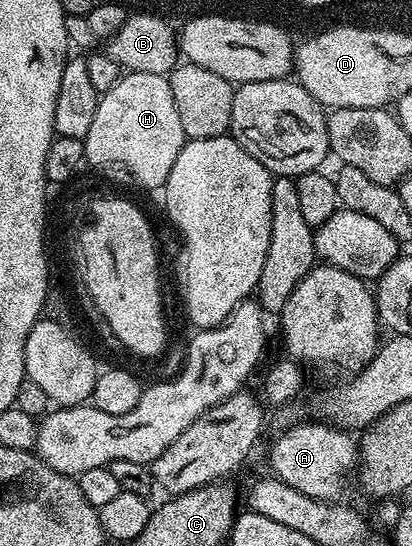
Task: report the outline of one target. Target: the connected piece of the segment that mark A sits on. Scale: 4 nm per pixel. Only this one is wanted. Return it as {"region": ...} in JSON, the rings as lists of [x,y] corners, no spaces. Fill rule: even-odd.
{"region":[[[307,421],[304,425],[296,423],[282,430],[283,434],[271,445],[270,472],[289,483],[289,487],[297,487],[301,495],[339,503],[344,500],[347,476],[350,473],[352,476],[360,464],[361,445],[356,438],[355,441],[351,438],[348,430],[315,421]]]}

